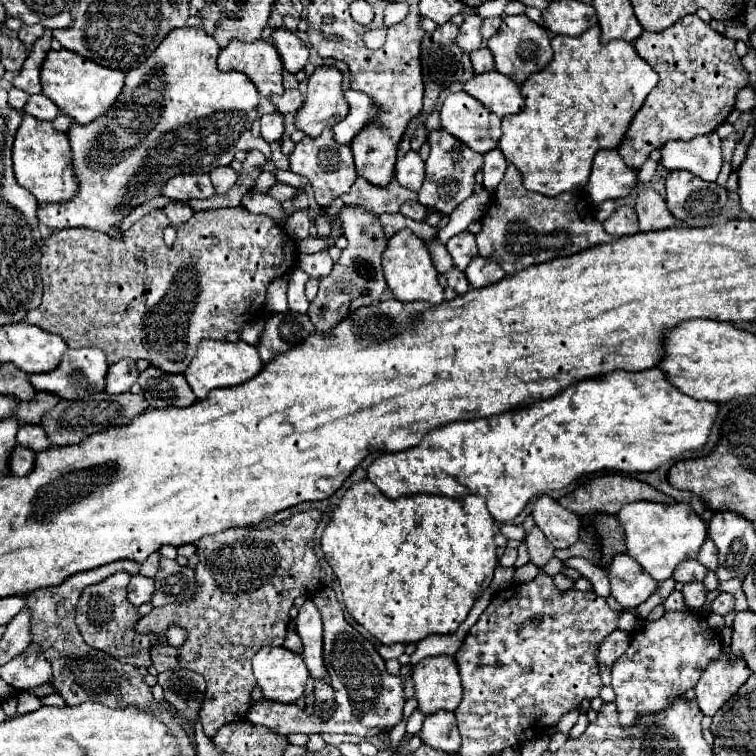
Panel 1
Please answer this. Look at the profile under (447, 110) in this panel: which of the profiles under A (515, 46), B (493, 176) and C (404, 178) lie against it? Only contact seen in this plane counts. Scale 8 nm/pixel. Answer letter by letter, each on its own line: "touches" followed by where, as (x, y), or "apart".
A: apart
B: touches (491, 150)
C: apart

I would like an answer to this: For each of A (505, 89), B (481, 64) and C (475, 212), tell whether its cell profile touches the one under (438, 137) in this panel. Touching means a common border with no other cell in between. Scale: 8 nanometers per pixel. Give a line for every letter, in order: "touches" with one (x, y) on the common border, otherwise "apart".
A: apart
B: apart
C: touches (460, 203)

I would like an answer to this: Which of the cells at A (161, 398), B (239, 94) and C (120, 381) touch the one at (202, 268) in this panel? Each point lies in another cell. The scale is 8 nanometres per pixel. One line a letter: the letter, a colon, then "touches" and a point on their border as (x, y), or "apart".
A: touches (165, 371)
B: touches (91, 229)
C: touches (123, 358)

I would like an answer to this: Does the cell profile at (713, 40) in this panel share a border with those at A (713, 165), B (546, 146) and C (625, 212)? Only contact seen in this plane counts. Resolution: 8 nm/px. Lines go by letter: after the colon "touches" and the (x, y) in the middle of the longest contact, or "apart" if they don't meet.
A: touches (686, 140)
B: touches (647, 96)
C: apart

